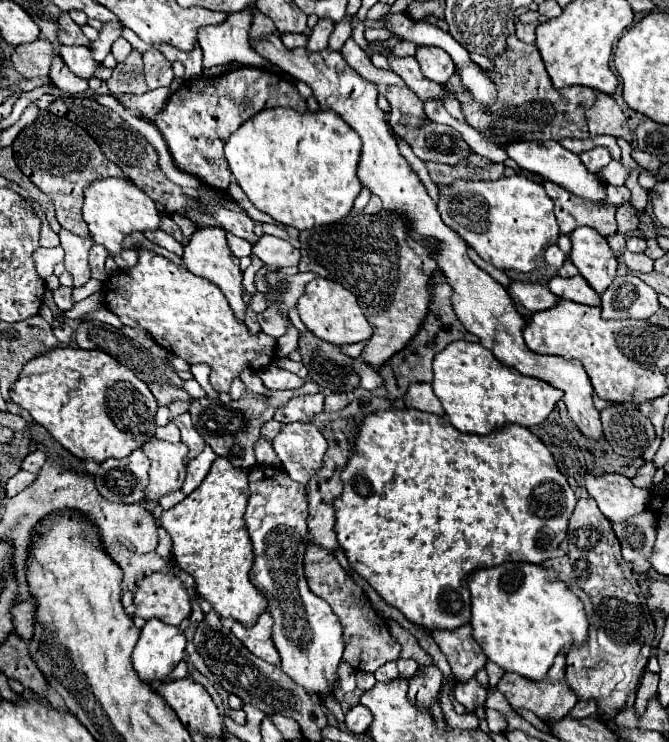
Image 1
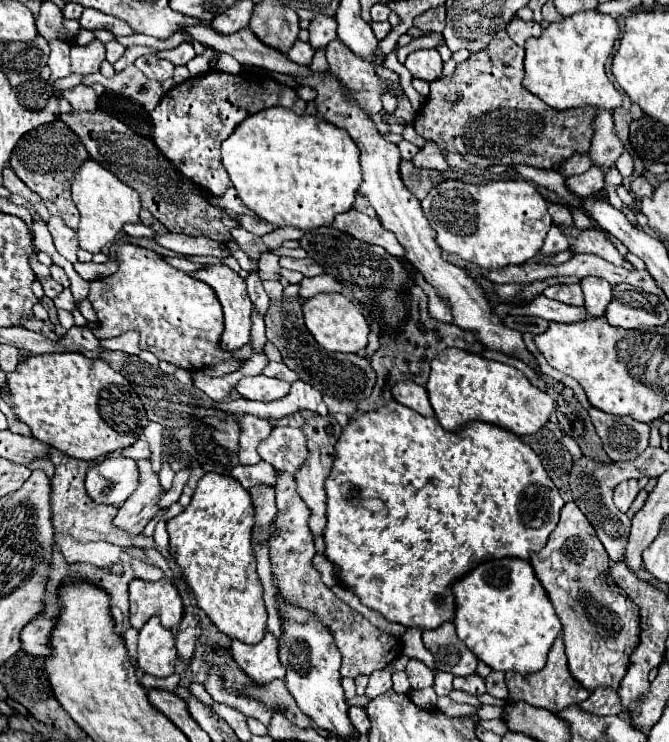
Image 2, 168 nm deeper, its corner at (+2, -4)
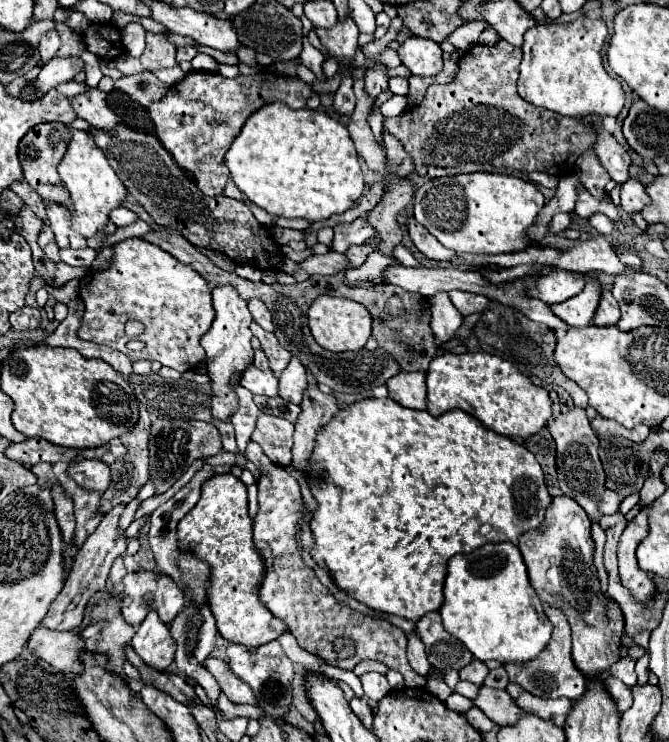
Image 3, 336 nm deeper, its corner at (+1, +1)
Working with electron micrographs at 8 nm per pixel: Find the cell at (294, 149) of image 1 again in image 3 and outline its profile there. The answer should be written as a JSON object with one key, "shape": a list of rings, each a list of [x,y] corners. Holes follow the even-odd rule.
{"shape":[[[270,103],[258,109],[244,123],[240,135],[234,139],[226,153],[226,165],[236,187],[258,207],[274,217],[302,217],[310,221],[328,219],[334,213],[348,211],[354,201],[362,195],[362,171],[354,143],[348,129],[322,109],[300,109],[294,111],[286,103]]]}

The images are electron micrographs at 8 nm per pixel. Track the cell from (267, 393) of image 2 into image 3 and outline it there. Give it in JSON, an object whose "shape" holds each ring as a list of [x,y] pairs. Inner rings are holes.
{"shape":[[[254,365],[250,369],[246,369],[240,385],[246,387],[248,391],[252,391],[254,395],[266,395],[266,397],[278,395],[278,379],[274,377],[274,373],[256,369]]]}

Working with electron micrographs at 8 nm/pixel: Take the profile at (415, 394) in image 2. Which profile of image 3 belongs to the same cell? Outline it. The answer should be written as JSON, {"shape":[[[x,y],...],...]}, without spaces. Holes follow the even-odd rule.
{"shape":[[[398,373],[386,383],[390,397],[408,409],[426,407],[426,375],[424,373]]]}

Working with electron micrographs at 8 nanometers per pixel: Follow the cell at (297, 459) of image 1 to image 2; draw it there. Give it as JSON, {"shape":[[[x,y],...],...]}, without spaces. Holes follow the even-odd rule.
{"shape":[[[275,426],[269,438],[259,444],[257,452],[275,470],[289,474],[297,474],[297,468],[301,468],[301,464],[305,464],[309,456],[305,434],[301,432],[301,428],[289,426]]]}

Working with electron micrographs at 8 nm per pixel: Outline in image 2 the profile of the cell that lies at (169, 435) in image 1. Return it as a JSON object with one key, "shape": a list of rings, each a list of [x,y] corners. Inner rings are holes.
{"shape":[[[137,440],[133,446],[125,448],[121,454],[127,456],[127,458],[133,458],[133,460],[139,460],[139,458],[149,458],[151,456],[151,448],[149,448],[147,440]]]}

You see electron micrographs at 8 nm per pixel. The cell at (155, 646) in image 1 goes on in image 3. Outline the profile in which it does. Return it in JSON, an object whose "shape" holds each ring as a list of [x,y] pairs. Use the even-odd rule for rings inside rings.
{"shape":[[[156,611],[146,615],[130,643],[142,661],[152,669],[164,671],[174,661],[176,641],[172,639],[168,625],[158,619]]]}

